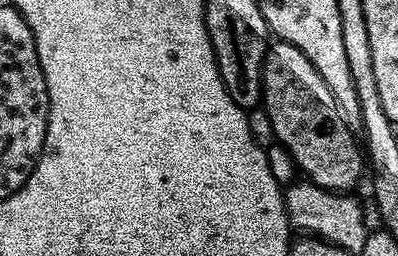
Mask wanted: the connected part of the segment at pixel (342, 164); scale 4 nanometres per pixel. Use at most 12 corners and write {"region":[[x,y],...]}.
{"region":[[287,41],[262,64],[281,148],[320,188],[350,191],[364,153],[320,71]]}

